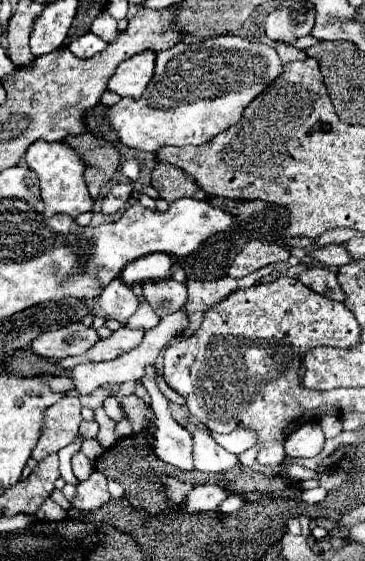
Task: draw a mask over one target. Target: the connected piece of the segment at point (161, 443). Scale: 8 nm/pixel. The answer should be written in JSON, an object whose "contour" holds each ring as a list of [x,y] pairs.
{"contour":[[[149,366],[149,370],[145,370],[143,384],[151,396],[151,406],[159,420],[155,426],[155,454],[163,462],[173,464],[181,470],[193,470],[191,434],[181,424],[177,424],[169,412],[169,400],[157,388],[157,366]]]}

